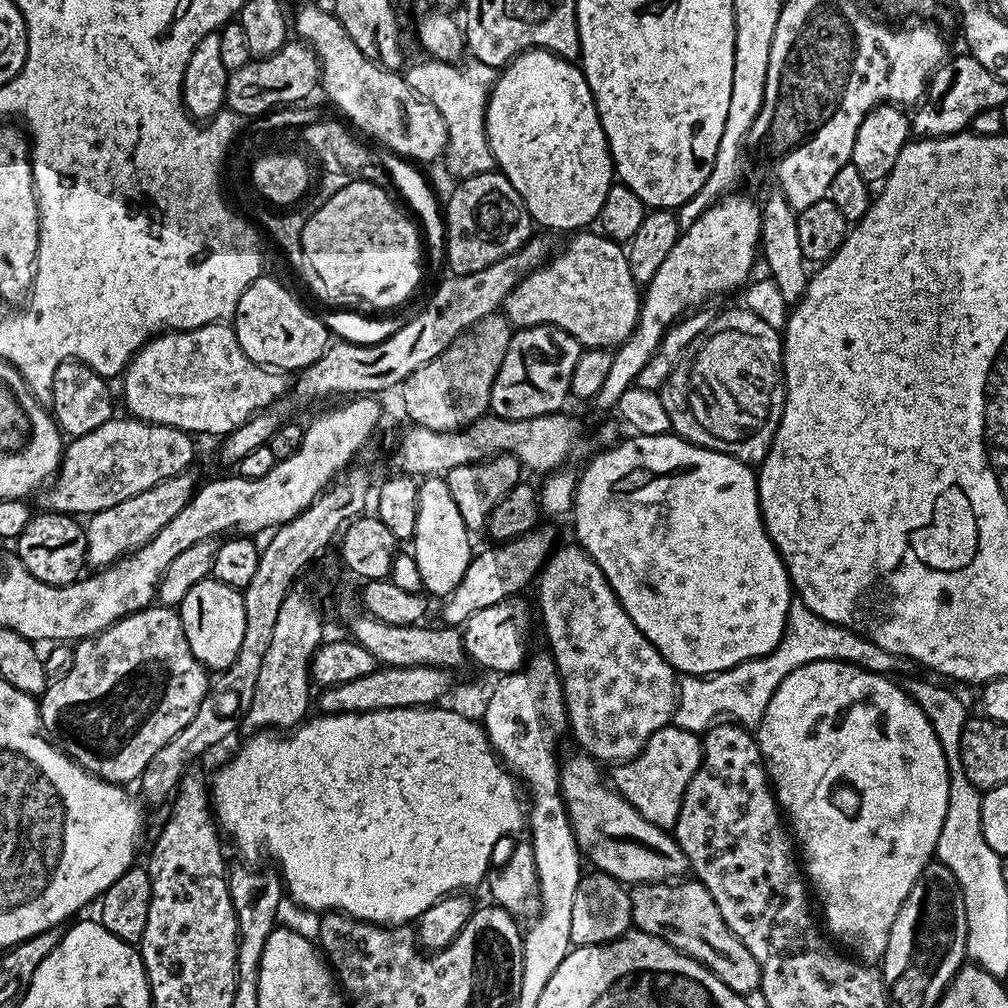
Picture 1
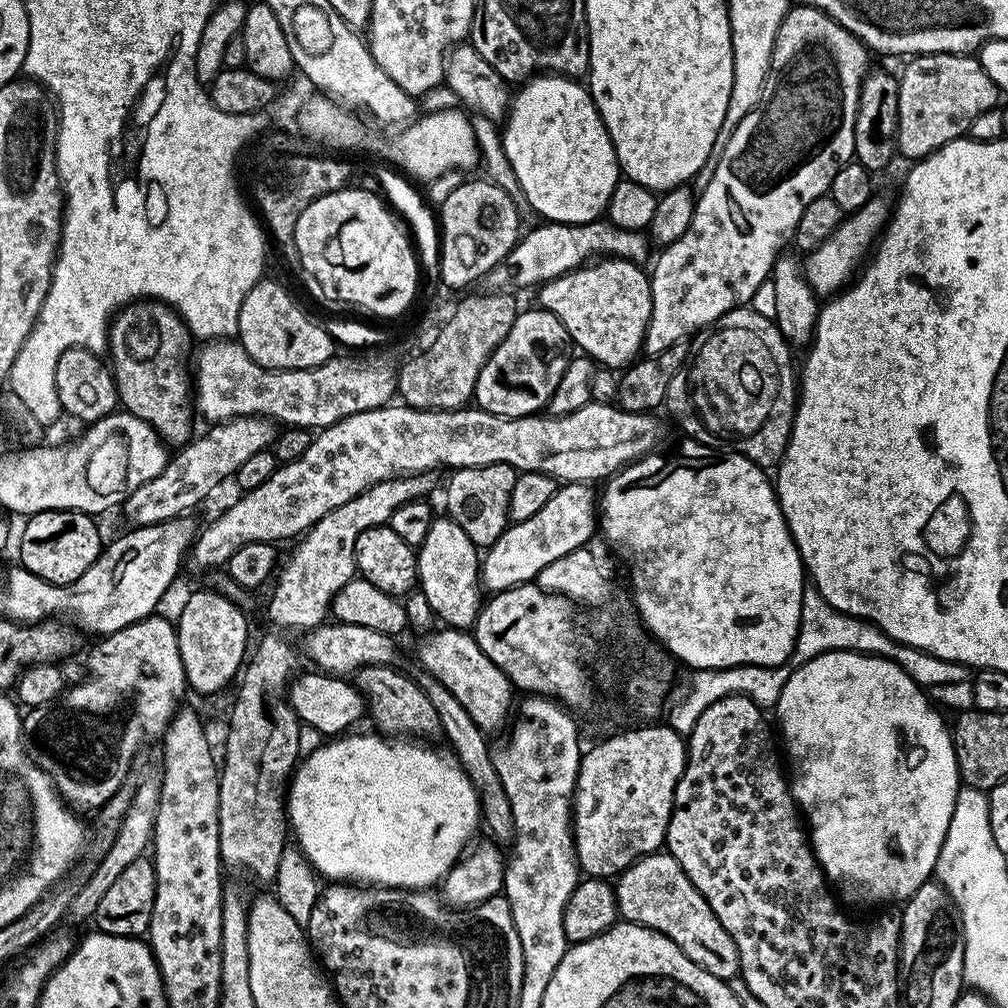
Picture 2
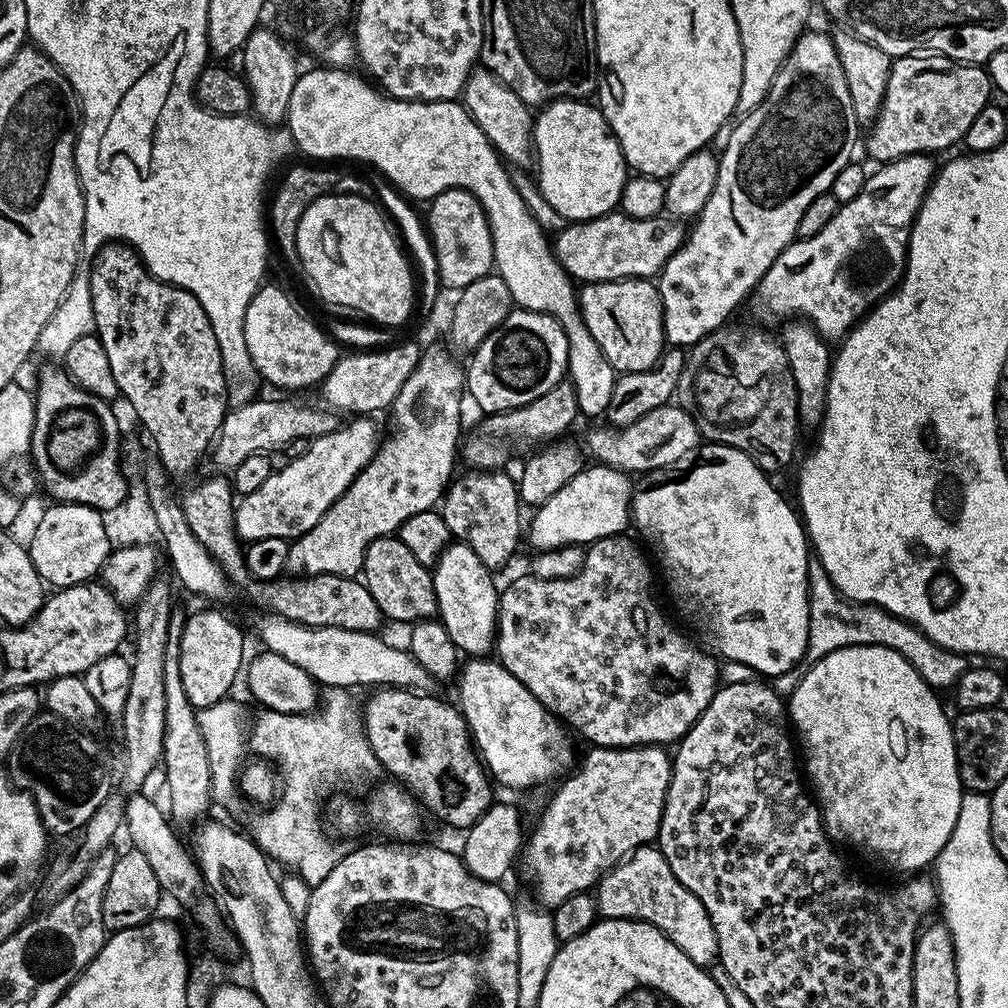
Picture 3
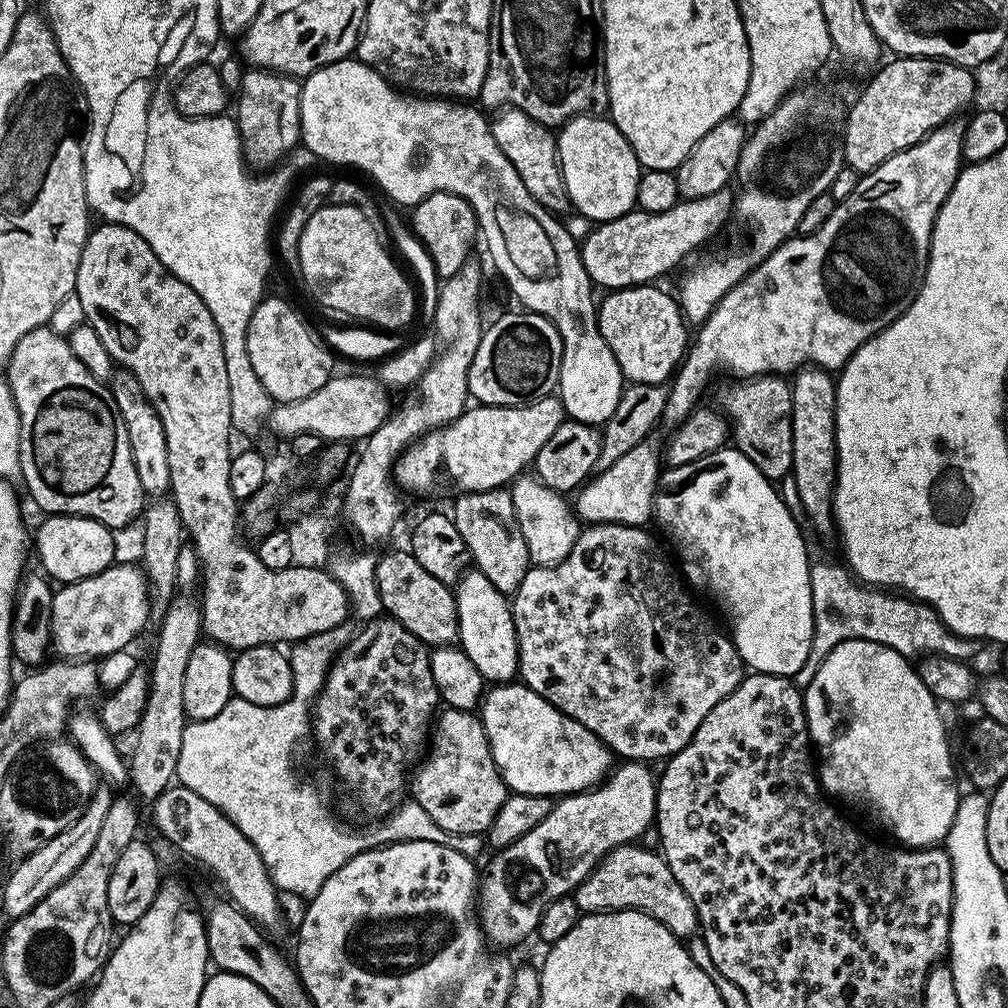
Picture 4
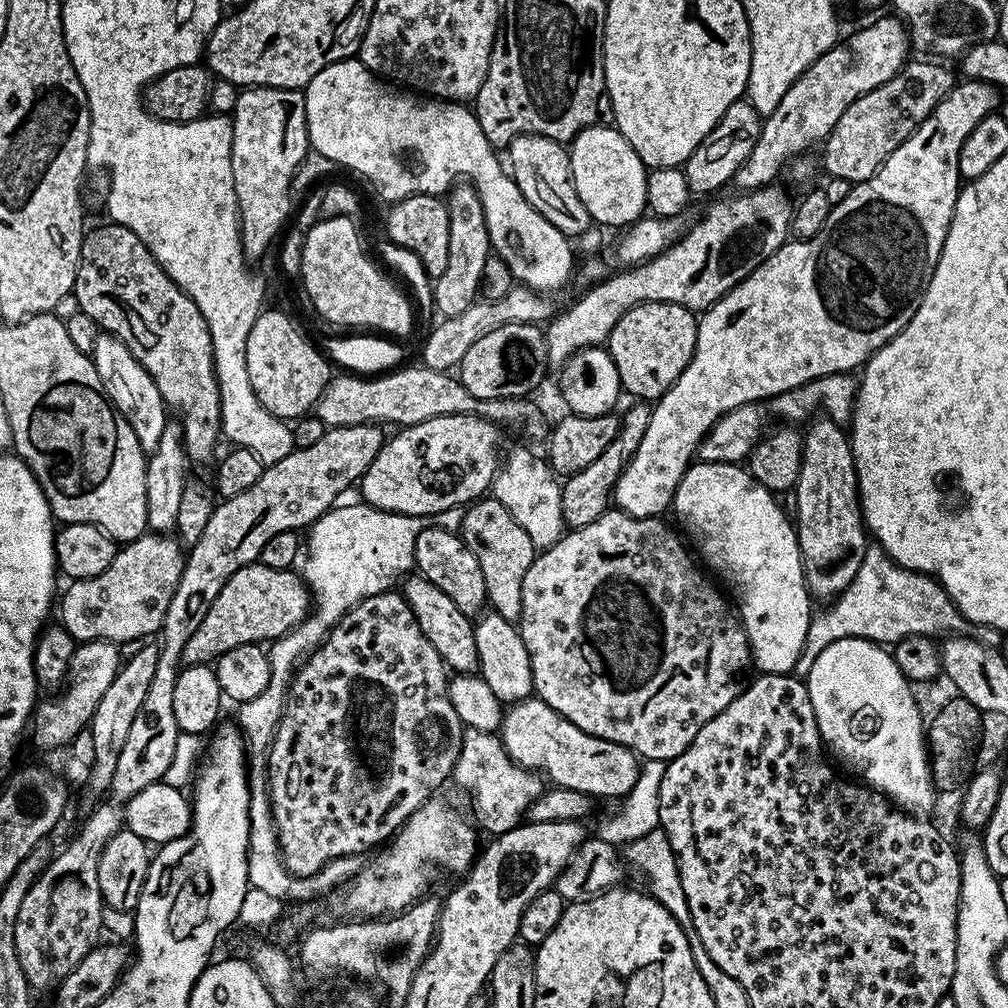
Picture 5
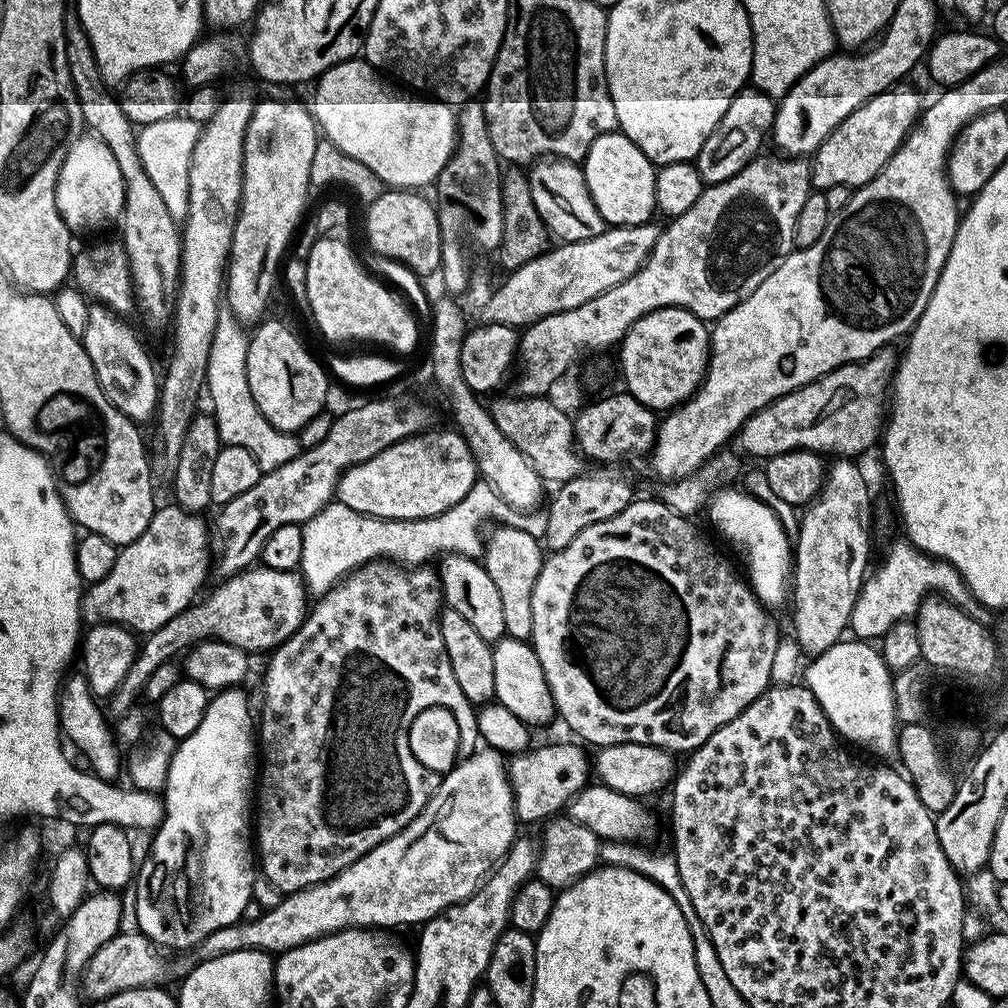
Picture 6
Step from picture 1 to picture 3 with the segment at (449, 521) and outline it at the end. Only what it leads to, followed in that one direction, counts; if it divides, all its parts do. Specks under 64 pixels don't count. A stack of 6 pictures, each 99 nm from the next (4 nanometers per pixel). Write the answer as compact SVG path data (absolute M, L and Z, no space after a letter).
M459 542L449 543L444 553L431 569L434 590L436 591L436 611L444 625L446 634L454 646L465 657L487 657L493 651L496 638L496 610L498 607L498 584L492 581L493 573L470 550L470 546Z

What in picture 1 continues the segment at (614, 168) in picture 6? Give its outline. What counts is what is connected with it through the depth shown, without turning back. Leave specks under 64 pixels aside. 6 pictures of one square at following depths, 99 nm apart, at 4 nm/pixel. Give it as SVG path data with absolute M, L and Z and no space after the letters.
M529 48L528 51L504 65L502 71L497 75L496 82L492 86L492 91L488 93L488 109L486 110L486 134L490 142L490 150L496 159L496 168L504 173L504 176L512 183L514 190L522 198L522 202L527 206L528 213L532 215L533 221L544 228L572 228L571 230L584 230L588 224L599 217L602 210L602 202L606 202L606 194L614 182L614 169L612 166L612 155L608 149L608 139L602 130L600 116L596 112L596 103L592 97L590 86L586 82L583 71L573 61L563 60L561 56L555 56L552 52L547 52L545 48Z

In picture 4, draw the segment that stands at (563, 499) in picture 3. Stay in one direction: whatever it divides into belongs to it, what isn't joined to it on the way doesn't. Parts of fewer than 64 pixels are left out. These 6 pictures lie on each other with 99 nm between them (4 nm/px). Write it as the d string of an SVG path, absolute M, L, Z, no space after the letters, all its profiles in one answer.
M645 442L634 446L630 454L622 454L614 466L605 472L596 472L575 493L574 512L581 521L594 524L635 524L647 525L654 516L654 501L656 485L662 471L662 456L651 448L651 443Z

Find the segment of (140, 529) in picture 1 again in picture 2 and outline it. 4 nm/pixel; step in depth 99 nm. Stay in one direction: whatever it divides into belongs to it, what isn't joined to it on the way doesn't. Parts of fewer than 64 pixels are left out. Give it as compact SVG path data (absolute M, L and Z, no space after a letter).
M235 416L233 420L213 423L209 428L212 429L205 436L197 435L183 445L177 451L180 453L169 459L158 478L150 478L150 482L138 486L138 490L124 501L122 512L133 520L133 525L160 524L191 513L191 508L198 507L227 476L228 479L235 477L250 457L265 451L274 439L273 421L262 416Z

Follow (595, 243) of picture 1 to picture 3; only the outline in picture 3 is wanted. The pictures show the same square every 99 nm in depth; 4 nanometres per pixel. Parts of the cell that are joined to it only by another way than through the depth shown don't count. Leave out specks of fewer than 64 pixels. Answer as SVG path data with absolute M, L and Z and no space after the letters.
M651 279L646 280L607 280L597 284L584 284L578 292L578 307L590 330L594 342L606 354L617 373L641 372L653 368L666 351L664 339L664 307L660 301L659 287Z

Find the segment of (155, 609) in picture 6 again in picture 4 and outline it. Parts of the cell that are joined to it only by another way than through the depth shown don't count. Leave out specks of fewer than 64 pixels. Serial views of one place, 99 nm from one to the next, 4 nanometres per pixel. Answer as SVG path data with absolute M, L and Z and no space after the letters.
M113 562L109 568L102 570L98 574L94 574L90 578L82 578L73 584L66 584L57 587L52 594L52 648L55 655L60 658L69 660L90 660L95 661L96 656L112 656L115 652L120 652L150 621L150 601L148 598L148 581L144 575L143 567L132 564L120 564L121 562Z

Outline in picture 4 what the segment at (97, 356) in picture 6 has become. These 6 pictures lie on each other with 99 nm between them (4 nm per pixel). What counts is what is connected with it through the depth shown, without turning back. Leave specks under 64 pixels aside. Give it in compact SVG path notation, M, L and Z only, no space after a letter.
M119 371L111 379L110 387L113 404L122 414L123 425L126 426L126 434L130 438L131 457L134 458L135 470L144 493L152 498L165 497L170 490L169 459L166 455L165 430L162 429L161 419L142 394L138 380L129 372Z

